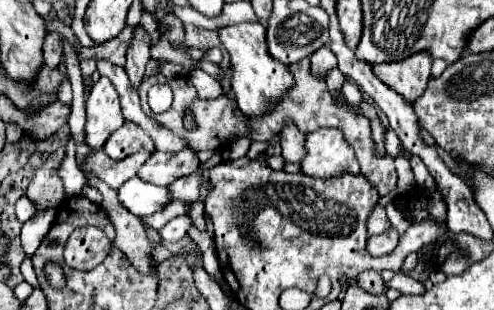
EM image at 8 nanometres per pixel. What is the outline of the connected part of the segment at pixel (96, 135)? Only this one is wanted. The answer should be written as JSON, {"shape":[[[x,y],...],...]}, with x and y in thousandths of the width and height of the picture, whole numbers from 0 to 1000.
{"shape":[[[206,248],[182,287],[174,326],[174,455],[182,474],[202,481],[215,448],[251,397],[243,306],[227,261]]]}

